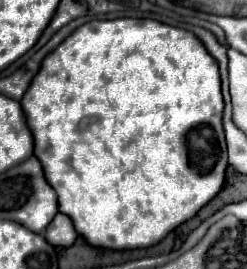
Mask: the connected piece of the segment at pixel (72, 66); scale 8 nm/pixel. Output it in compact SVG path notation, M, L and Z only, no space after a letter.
M116 18L116 20L92 20L76 28L60 46L56 46L44 60L38 74L32 78L26 94L20 100L26 114L26 122L34 136L34 156L40 160L46 180L50 180L52 190L58 198L58 210L72 218L74 230L94 248L108 250L134 250L150 248L158 244L168 232L172 232L182 222L190 220L202 206L206 206L222 188L224 172L228 166L226 140L222 130L222 92L218 64L194 34L162 24L158 20L138 20L138 18Z

